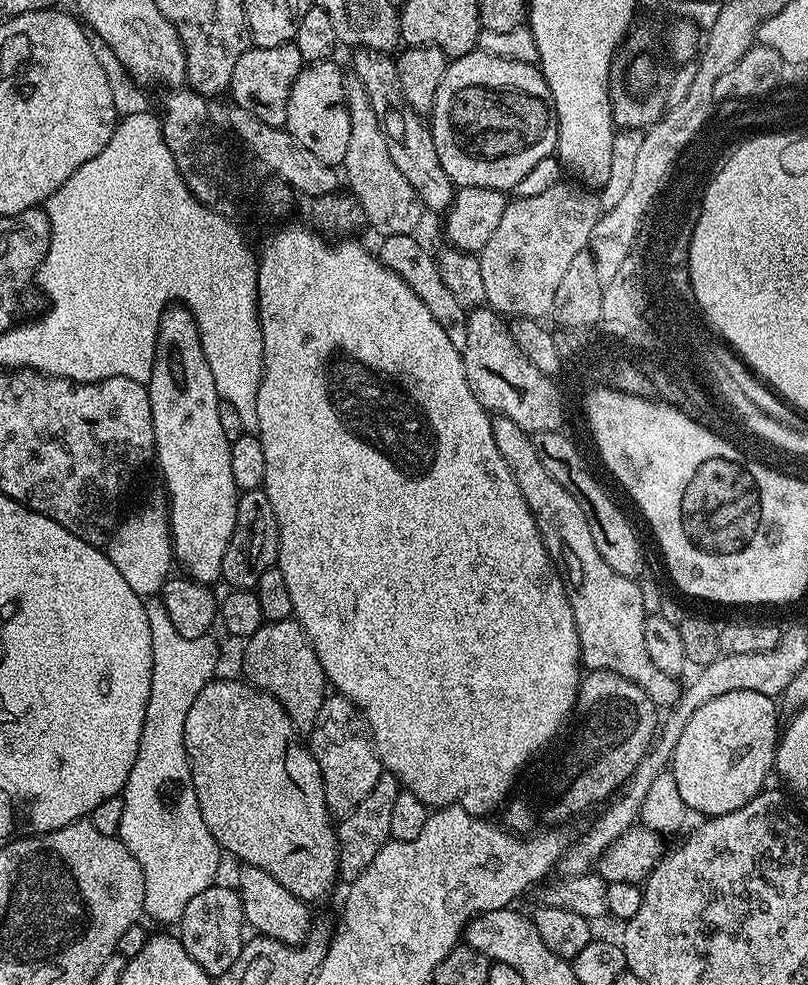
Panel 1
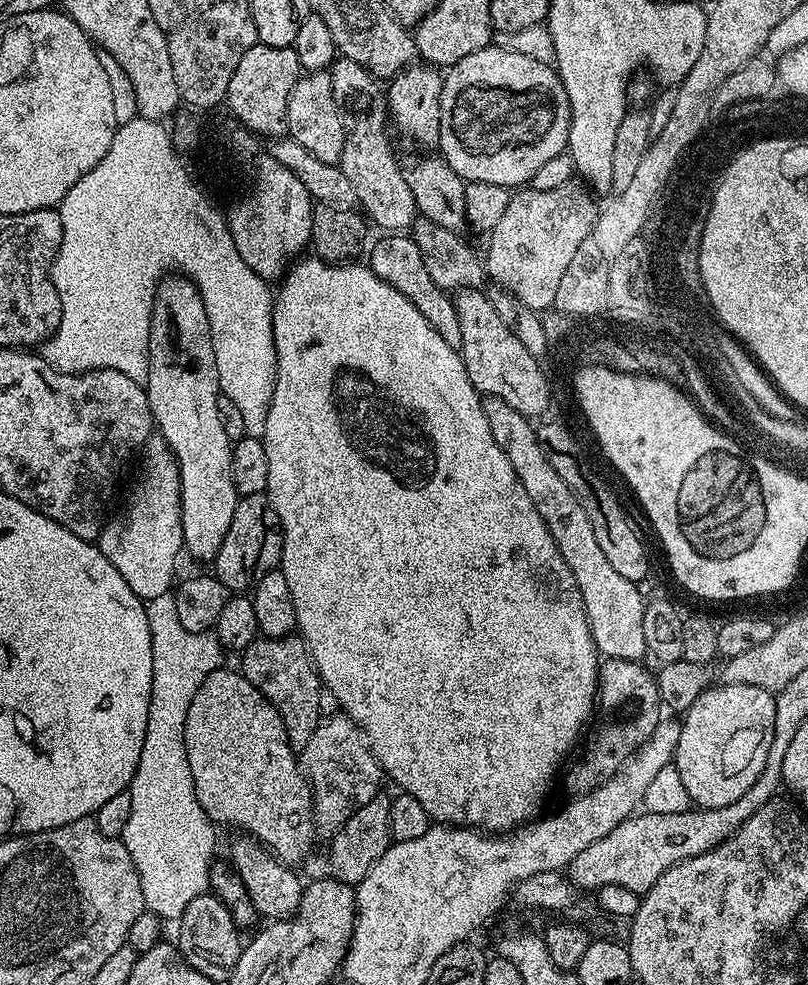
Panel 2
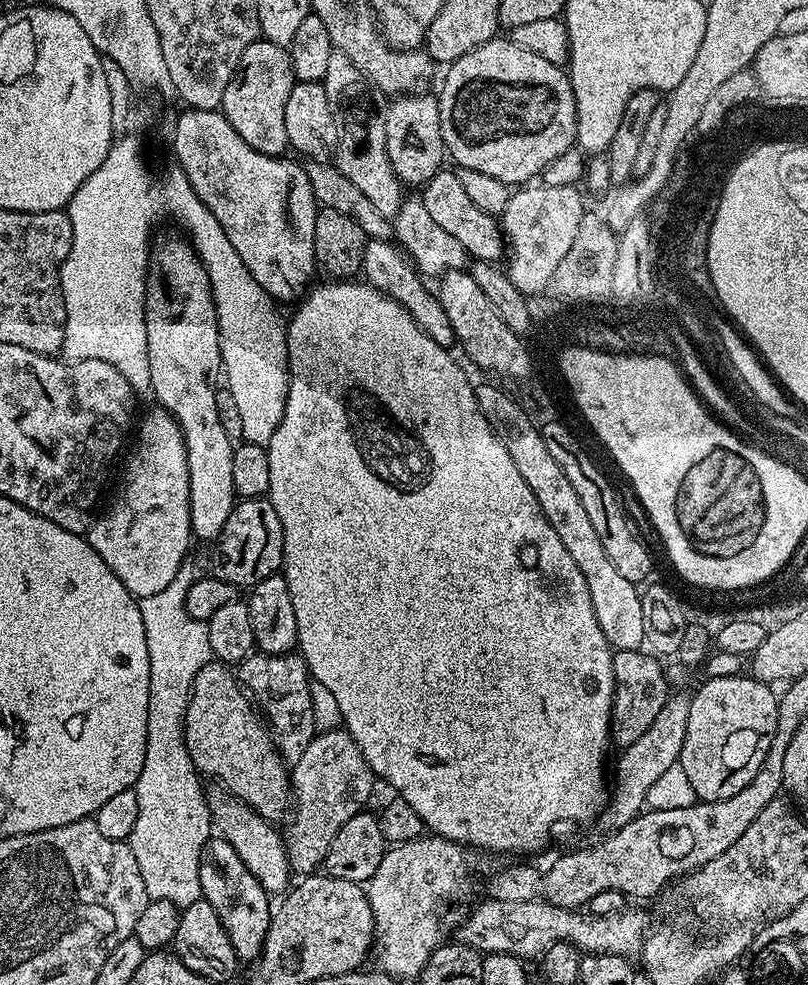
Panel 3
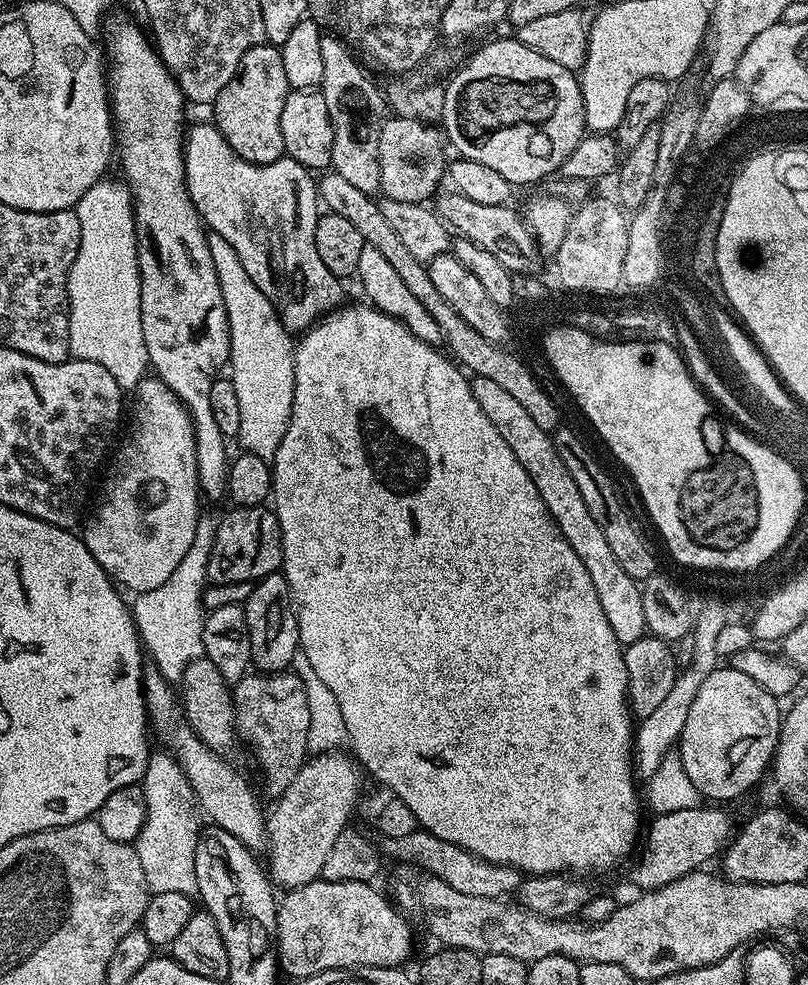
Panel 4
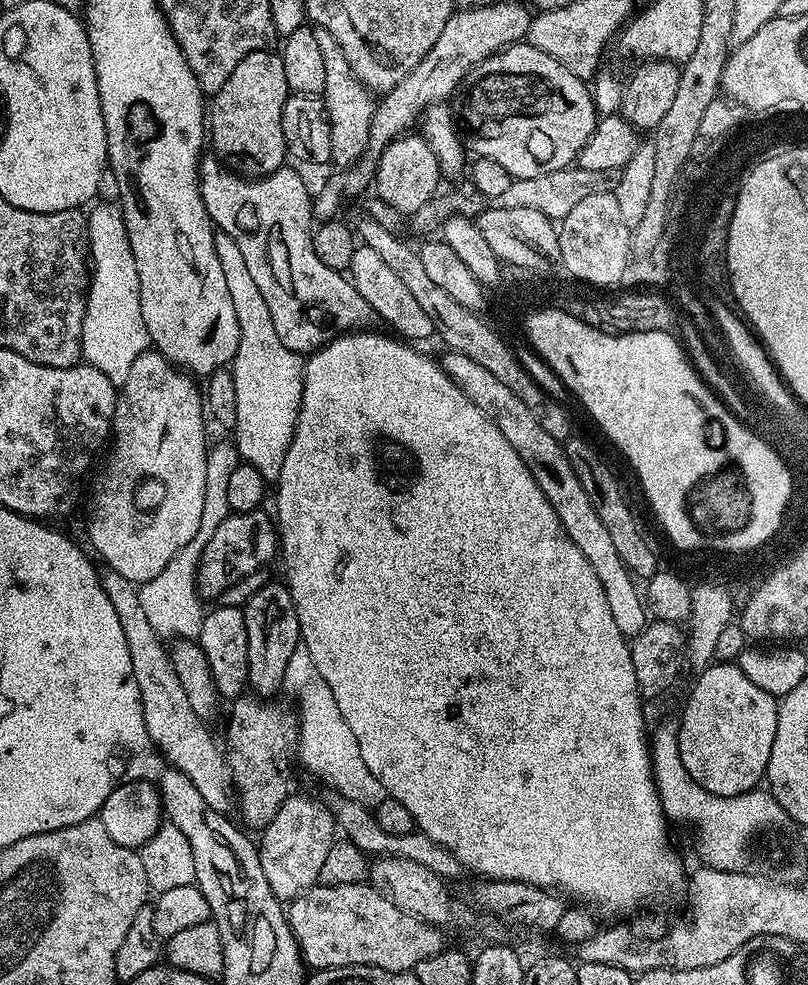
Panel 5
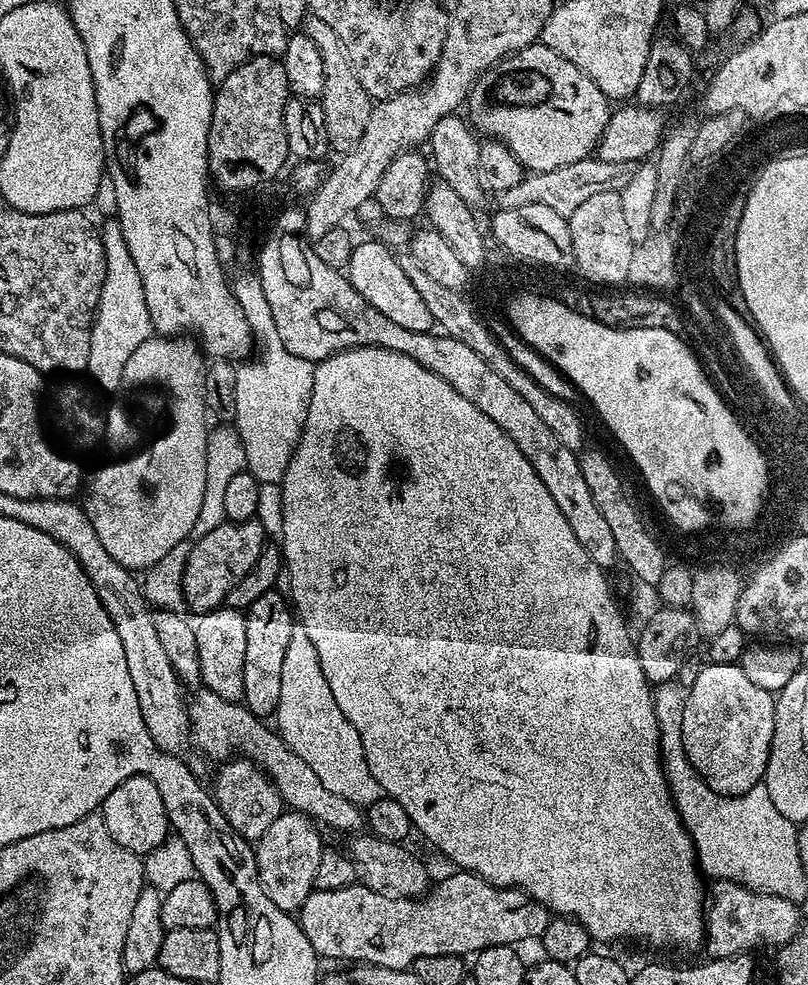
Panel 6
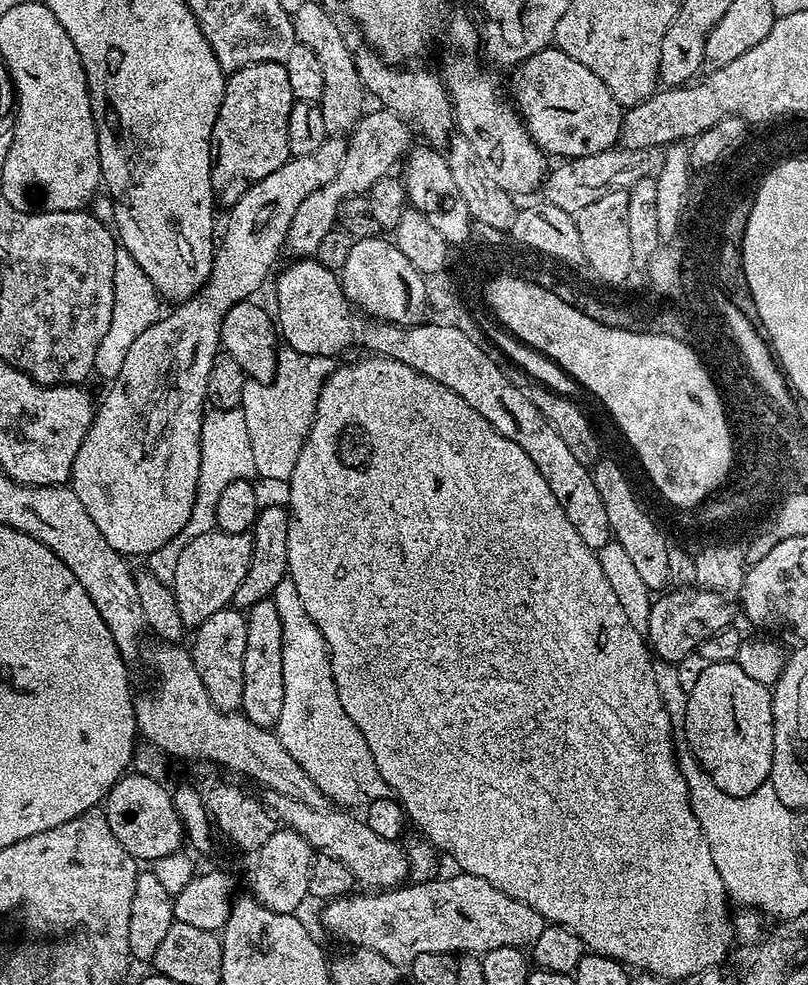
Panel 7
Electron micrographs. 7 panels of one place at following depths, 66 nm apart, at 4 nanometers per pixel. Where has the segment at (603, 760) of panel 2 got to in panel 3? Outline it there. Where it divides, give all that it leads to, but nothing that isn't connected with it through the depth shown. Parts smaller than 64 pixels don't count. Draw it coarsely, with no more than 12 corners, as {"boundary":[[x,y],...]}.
{"boundary":[[651,651],[612,653],[611,739],[638,742],[670,695]]}

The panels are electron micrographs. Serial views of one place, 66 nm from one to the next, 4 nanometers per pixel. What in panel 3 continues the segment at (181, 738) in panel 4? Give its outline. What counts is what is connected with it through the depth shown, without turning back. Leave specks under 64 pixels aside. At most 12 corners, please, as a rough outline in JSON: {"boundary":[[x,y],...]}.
{"boundary":[[223,787],[212,827],[269,894],[287,893],[283,835]]}

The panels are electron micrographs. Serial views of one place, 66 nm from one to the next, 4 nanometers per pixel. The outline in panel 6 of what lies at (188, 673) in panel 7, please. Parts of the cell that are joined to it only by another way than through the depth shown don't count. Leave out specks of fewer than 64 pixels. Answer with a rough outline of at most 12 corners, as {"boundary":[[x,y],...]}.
{"boundary":[[206,687],[187,701],[190,744],[252,761],[289,809],[359,833],[361,805],[326,790],[279,731]]}

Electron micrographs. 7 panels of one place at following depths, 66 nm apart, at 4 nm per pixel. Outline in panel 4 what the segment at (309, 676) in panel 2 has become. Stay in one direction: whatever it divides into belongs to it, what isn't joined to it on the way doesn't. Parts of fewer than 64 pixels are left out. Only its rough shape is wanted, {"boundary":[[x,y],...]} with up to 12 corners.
{"boundary":[[292,670],[235,681],[239,739],[278,798],[310,756]]}

